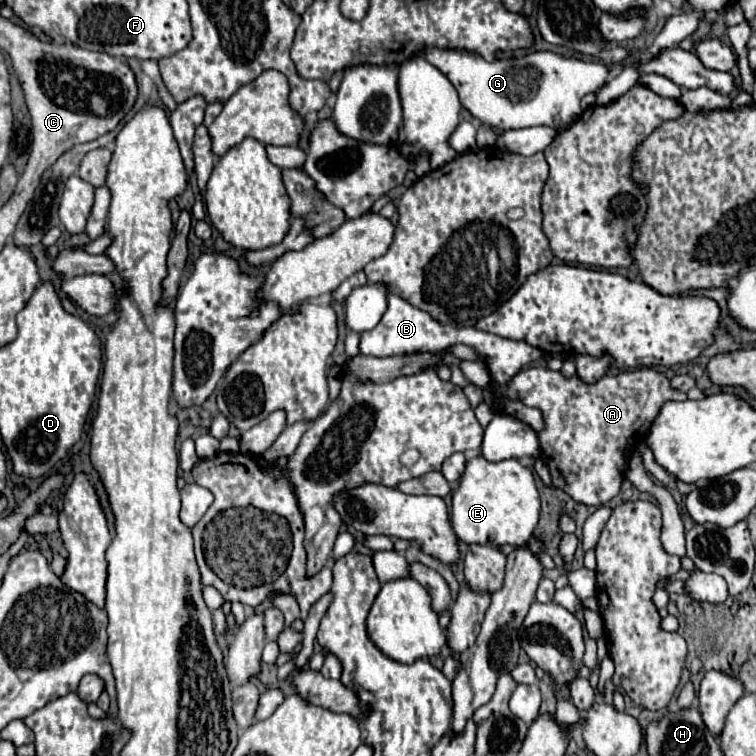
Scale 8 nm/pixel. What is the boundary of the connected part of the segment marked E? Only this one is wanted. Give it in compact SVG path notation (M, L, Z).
M476 456L466 462L464 476L452 492L450 522L456 536L466 544L522 546L534 532L540 516L540 498L534 476L518 460L488 462Z

